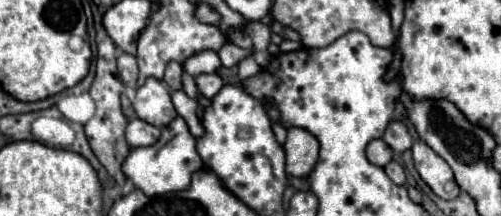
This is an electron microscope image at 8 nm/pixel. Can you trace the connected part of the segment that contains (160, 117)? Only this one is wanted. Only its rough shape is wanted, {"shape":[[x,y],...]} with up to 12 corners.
{"shape":[[149,77],[137,89],[139,119],[165,127],[177,117],[169,89]]}

